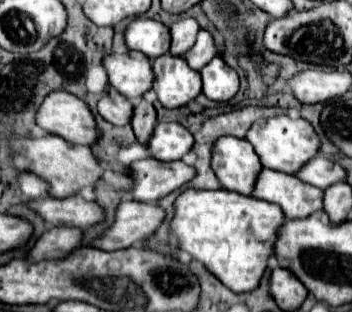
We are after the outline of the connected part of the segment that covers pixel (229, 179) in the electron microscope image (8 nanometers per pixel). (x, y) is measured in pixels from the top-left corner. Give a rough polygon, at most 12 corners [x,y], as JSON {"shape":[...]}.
{"shape":[[246,139],[214,145],[212,169],[222,187],[252,195],[262,163]]}

